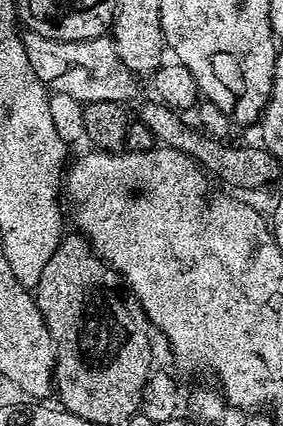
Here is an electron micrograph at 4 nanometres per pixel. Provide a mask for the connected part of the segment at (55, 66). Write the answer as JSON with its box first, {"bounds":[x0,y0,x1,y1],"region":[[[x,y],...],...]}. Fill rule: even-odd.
{"bounds":[22,32,139,104],"region":[[[29,32],[22,34],[28,60],[34,65],[36,76],[41,82],[58,82],[58,90],[77,104],[88,102],[129,103],[129,98],[138,94],[139,79],[120,60],[113,37],[103,36],[92,40],[52,40]]]}

